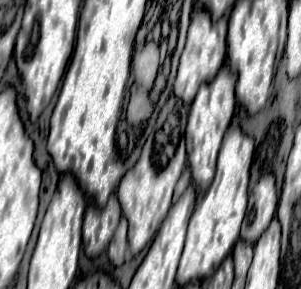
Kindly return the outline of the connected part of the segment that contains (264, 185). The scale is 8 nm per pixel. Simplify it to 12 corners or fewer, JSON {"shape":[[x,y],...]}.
{"shape":[[275,176],[253,186],[253,220],[241,240],[255,244],[277,210]]}

